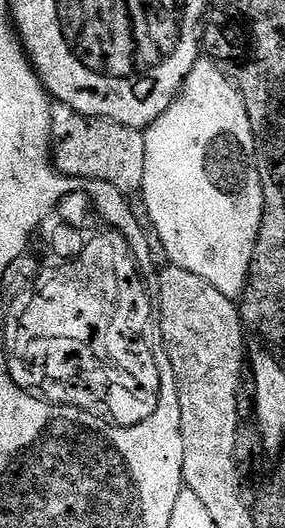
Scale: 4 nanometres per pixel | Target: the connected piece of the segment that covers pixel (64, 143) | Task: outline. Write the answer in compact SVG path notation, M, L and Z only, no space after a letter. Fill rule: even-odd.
M55 104L52 109L52 139L54 142L53 162L60 174L73 179L102 181L108 185L114 185L116 189L129 197L133 196L134 193L137 194L140 191L142 180L145 176L146 147L143 134L137 128L129 128L126 126L118 125L117 123L110 122L108 120L90 120L87 116L80 115L76 111L70 109L69 106L64 104Z

